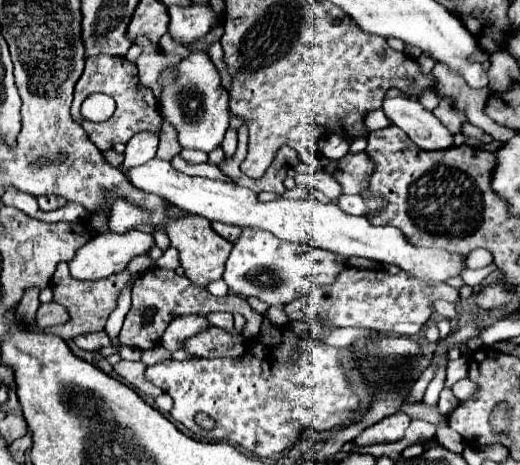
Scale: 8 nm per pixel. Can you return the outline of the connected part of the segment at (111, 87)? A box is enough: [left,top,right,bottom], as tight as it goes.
[71,56,161,150]

